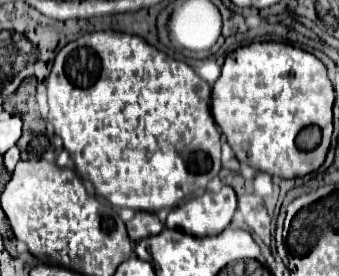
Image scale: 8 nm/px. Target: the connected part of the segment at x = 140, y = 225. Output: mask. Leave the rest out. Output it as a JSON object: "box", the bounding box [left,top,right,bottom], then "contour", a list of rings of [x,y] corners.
{"box":[127,211,163,241],"contour":[[[137,211],[135,217],[127,223],[127,231],[129,237],[139,241],[141,237],[149,237],[149,235],[157,235],[163,229],[163,223],[159,221],[159,217],[155,213],[141,213]]]}

